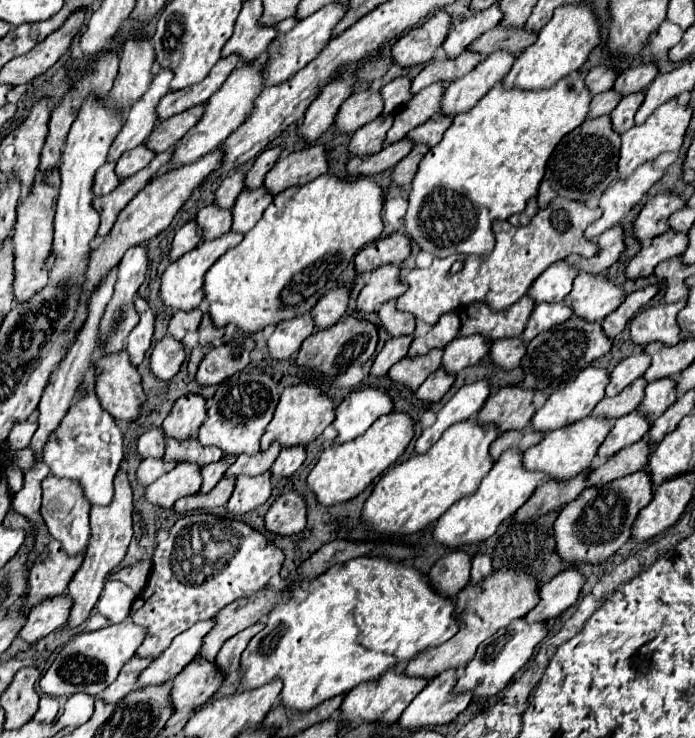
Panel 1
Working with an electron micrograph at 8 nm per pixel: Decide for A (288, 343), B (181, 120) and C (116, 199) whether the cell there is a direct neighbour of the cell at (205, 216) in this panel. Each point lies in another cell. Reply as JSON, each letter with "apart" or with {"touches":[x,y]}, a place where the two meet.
{"A":"apart","B":"apart","C":"apart"}

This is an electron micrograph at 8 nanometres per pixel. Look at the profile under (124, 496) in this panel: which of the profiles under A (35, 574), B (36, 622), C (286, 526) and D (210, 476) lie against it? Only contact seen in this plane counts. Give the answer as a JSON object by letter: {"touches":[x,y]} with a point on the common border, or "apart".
{"A":{"touches":[74,574]},"B":{"touches":[69,608]},"C":"apart","D":"apart"}

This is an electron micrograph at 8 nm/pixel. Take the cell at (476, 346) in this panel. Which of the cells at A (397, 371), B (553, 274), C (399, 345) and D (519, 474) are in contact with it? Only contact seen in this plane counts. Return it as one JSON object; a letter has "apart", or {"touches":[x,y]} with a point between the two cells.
{"A":{"touches":[441,357]},"B":"apart","C":"apart","D":"apart"}

